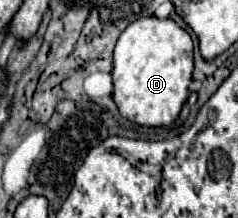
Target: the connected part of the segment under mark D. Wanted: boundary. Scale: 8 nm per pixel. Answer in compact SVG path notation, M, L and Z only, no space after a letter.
M140 18L132 22L118 38L114 48L114 68L112 68L112 98L118 106L120 116L140 126L156 128L170 126L186 98L188 86L192 82L194 44L186 30L182 30L170 18Z

